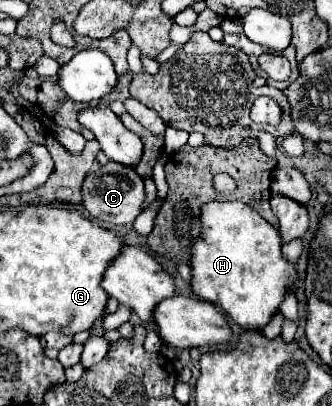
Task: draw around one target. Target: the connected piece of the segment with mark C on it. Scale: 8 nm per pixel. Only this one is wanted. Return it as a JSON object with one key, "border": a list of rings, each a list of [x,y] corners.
{"border":[[[108,161],[104,167],[98,171],[90,173],[84,179],[82,187],[82,205],[100,221],[114,223],[114,225],[126,225],[134,223],[134,219],[142,211],[142,203],[146,201],[146,191],[144,191],[144,179],[136,173],[134,167]]]}

